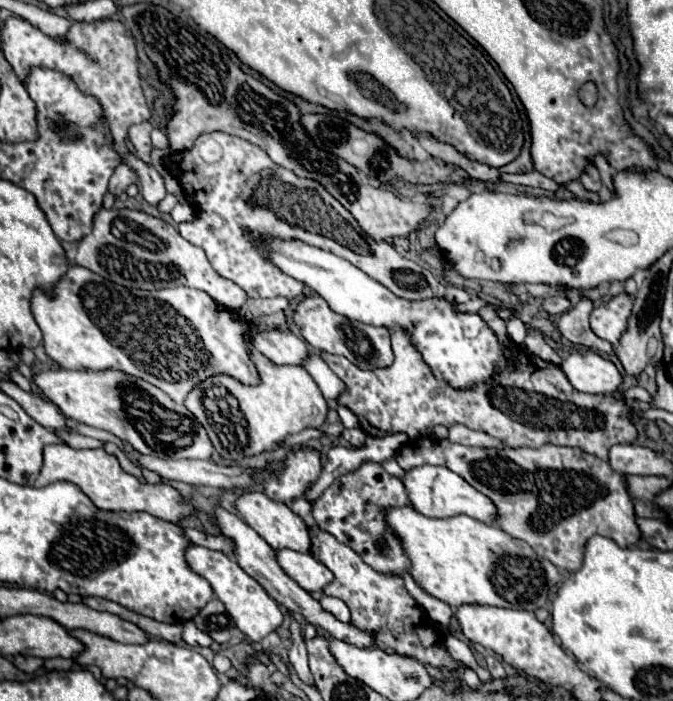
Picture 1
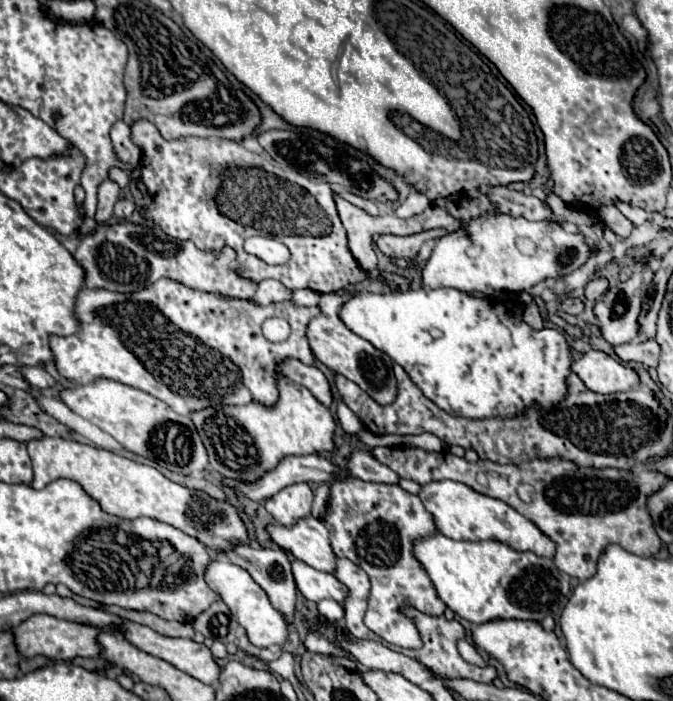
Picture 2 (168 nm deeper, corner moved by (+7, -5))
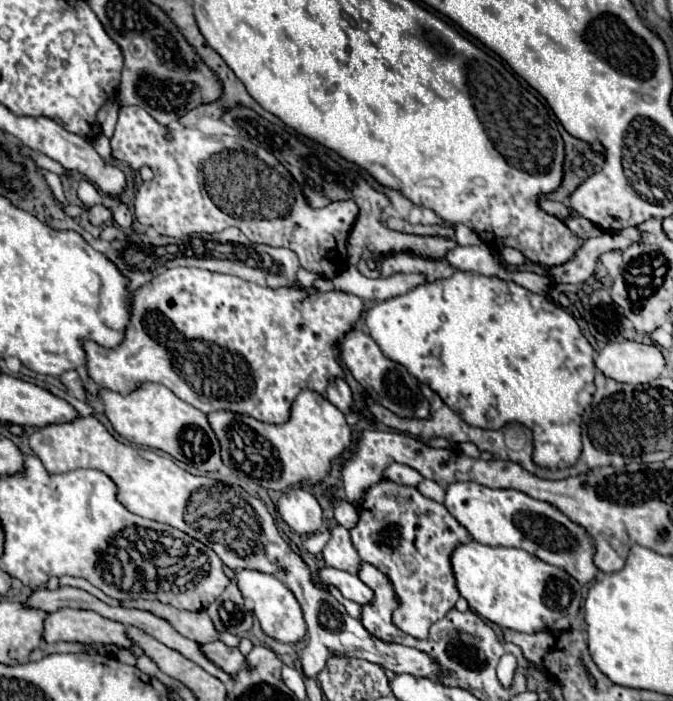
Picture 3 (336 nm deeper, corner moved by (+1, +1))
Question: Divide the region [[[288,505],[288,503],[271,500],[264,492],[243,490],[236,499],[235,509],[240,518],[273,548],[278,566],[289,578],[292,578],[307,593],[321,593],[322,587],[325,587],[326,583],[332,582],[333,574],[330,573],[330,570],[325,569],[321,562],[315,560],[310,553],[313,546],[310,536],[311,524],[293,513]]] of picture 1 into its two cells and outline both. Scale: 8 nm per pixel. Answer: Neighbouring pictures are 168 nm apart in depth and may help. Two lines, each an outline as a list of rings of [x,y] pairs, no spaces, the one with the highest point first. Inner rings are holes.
[[[243,490],[242,494],[236,499],[235,509],[237,509],[240,518],[250,528],[253,528],[274,551],[291,549],[296,552],[310,553],[313,546],[310,536],[311,524],[293,513],[288,505],[288,503],[271,500],[264,492]]]
[[[282,549],[275,551],[274,557],[281,570],[307,593],[321,593],[322,587],[333,580],[330,570],[325,569],[311,553]]]

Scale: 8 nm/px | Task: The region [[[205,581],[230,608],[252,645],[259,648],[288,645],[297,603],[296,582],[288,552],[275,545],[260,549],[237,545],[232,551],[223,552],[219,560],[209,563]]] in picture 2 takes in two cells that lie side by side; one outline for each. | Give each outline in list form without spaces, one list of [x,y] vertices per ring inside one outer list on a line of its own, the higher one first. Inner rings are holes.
[[[237,545],[234,550],[223,552],[222,557],[227,561],[231,561],[234,565],[246,569],[251,577],[254,578],[254,581],[258,583],[259,587],[262,587],[266,592],[270,604],[277,611],[281,611],[282,615],[285,615],[288,624],[292,624],[293,616],[295,615],[295,605],[297,603],[297,588],[291,569],[290,554],[288,552],[275,545],[270,548],[260,549],[255,549],[249,545]]]
[[[220,557],[219,560],[212,560],[205,571],[206,584],[219,598],[230,608],[232,615],[238,620],[240,629],[248,636],[248,640],[252,645],[259,648],[276,648],[274,645],[288,645],[289,632],[292,627],[287,623],[285,615],[281,611],[277,611],[270,604],[268,595],[254,581],[250,573],[246,569],[238,565],[234,565],[231,561]]]

